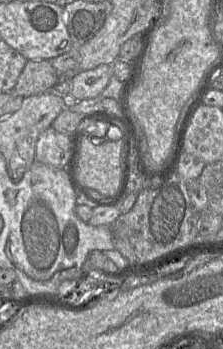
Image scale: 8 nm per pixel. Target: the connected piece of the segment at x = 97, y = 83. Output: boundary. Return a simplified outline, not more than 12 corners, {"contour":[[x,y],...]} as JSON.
{"contour":[[101,64],[75,73],[70,99],[100,96],[113,67]]}

